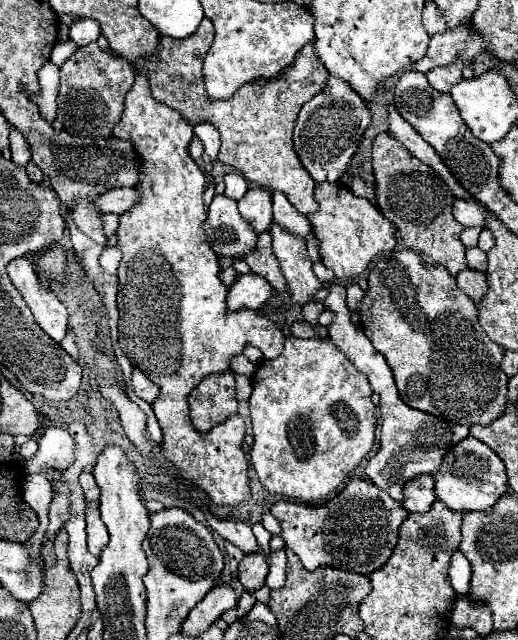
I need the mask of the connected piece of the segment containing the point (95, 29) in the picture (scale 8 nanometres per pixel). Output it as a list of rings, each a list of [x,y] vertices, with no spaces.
[[[77,18],[69,28],[69,38],[77,46],[85,46],[89,42],[95,42],[99,36],[101,36],[101,28],[91,18]]]

